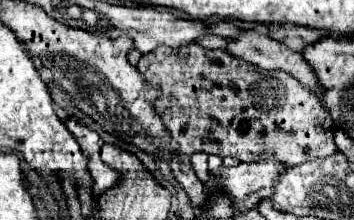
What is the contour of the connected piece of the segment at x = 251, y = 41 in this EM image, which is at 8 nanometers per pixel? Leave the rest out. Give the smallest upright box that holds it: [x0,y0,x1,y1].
[224,30,322,92]

